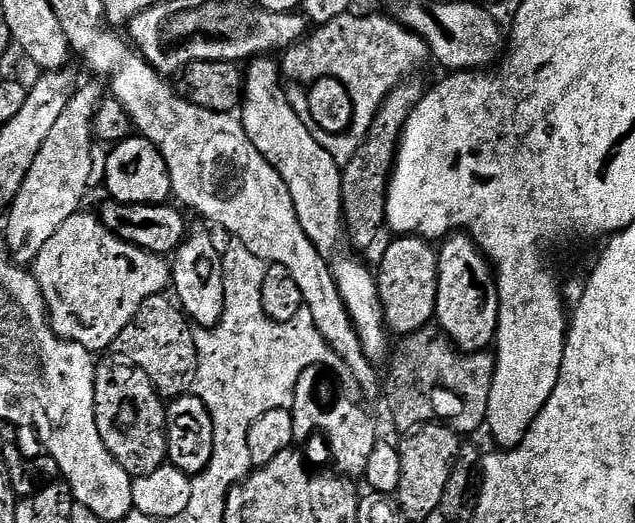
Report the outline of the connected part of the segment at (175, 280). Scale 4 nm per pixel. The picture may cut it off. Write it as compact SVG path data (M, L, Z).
M193 229L173 251L175 262L170 263L170 285L175 286L174 297L184 314L196 327L213 328L223 315L223 260L220 247L215 247L215 238L207 230Z

